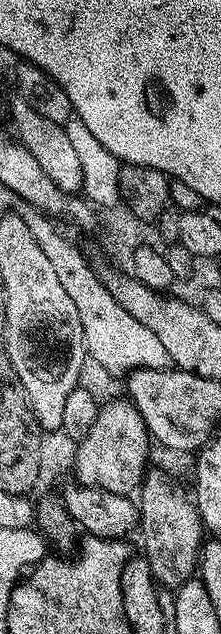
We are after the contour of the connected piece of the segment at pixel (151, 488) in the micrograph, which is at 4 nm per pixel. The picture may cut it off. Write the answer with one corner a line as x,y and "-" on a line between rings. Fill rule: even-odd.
151,467
140,485
140,533
148,566
163,589
177,590
199,571
204,543
202,519
198,506
162,468

